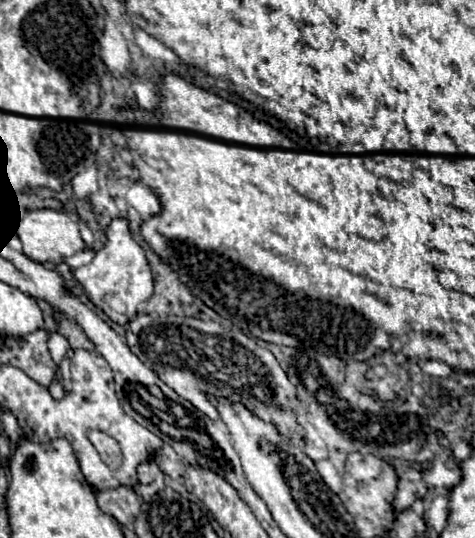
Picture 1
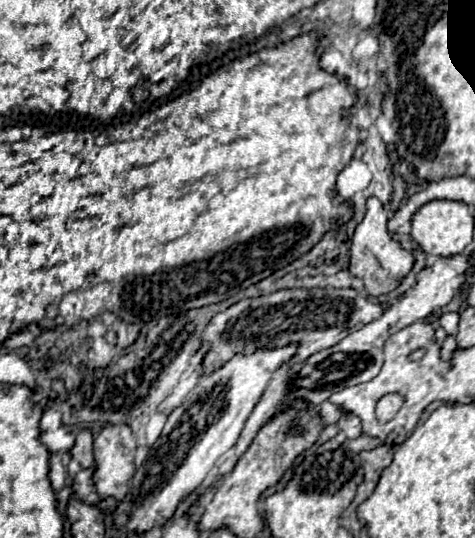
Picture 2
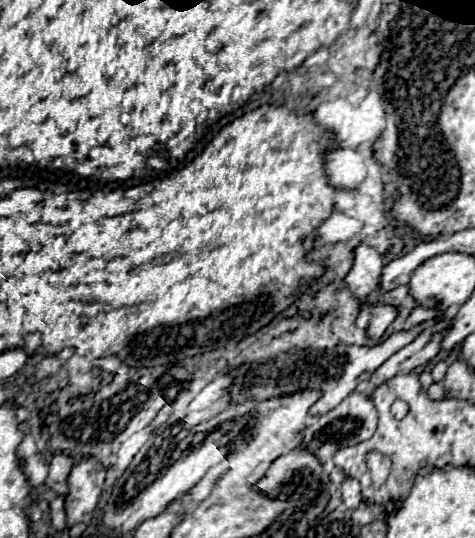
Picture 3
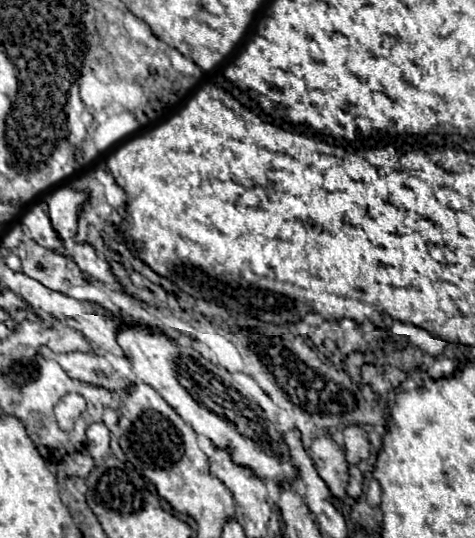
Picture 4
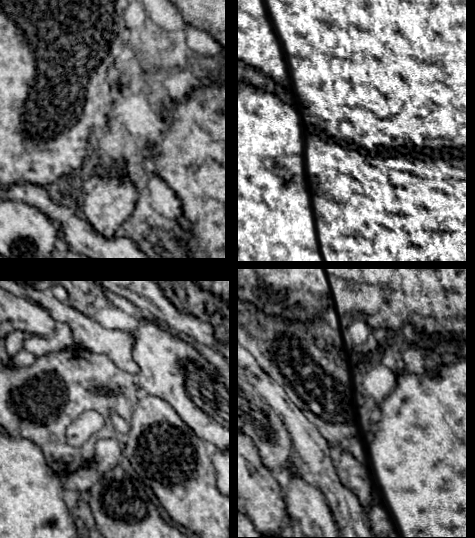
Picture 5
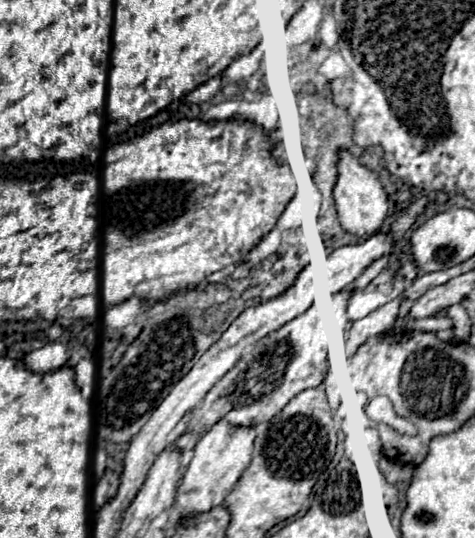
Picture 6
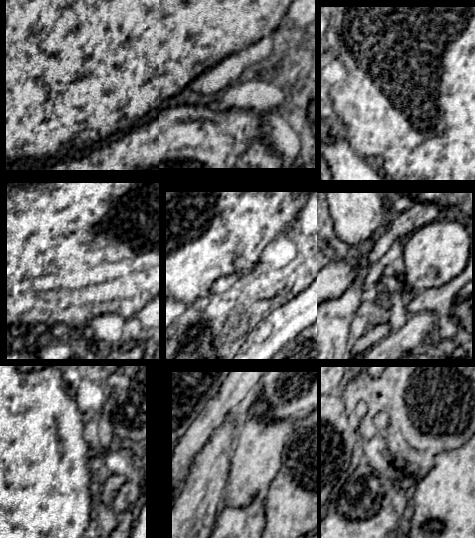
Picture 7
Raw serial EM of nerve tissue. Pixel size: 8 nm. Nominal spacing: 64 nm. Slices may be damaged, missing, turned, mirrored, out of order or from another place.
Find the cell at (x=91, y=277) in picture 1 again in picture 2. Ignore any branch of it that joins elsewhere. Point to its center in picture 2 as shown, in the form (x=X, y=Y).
(x=377, y=258)

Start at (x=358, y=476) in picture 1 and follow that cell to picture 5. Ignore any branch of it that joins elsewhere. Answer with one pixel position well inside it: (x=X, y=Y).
(x=355, y=476)

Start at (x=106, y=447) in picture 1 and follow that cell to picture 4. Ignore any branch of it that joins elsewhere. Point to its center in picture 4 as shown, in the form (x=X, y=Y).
(x=71, y=406)

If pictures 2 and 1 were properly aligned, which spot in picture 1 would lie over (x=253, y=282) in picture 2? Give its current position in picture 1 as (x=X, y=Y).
(x=234, y=316)

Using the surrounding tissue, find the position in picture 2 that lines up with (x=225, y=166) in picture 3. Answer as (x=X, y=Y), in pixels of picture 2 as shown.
(x=214, y=106)

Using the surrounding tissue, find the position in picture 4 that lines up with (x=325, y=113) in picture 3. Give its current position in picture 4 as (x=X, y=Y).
(x=129, y=90)

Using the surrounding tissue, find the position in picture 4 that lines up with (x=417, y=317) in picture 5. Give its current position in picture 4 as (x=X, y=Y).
(x=406, y=311)

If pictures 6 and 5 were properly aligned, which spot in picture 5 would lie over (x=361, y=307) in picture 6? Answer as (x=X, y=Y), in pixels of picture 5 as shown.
(x=113, y=323)

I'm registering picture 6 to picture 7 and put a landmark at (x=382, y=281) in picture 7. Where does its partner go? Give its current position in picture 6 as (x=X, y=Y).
(x=388, y=266)

